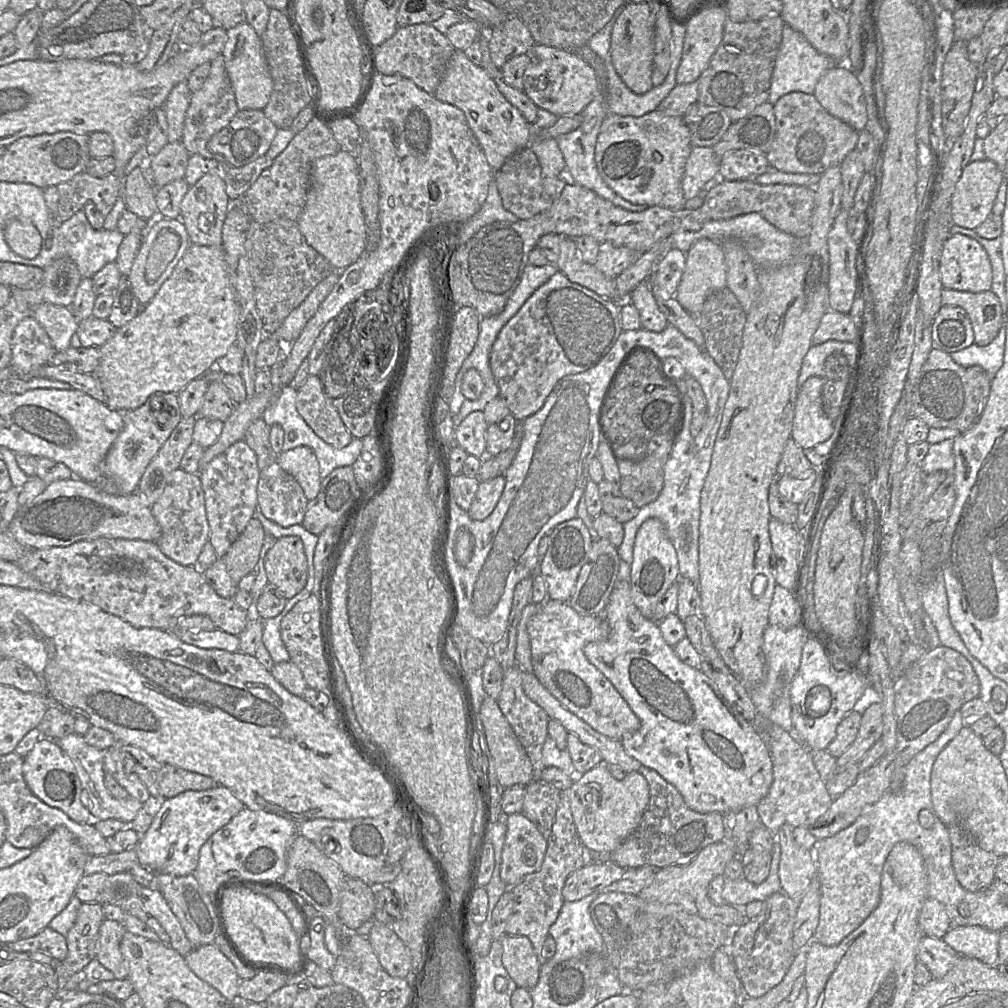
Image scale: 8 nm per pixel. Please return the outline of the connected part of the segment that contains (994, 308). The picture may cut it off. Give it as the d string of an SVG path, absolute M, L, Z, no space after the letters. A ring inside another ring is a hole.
M942 288L941 303L959 306L967 312L975 336L974 343L979 346L990 344L1003 325L1001 303L991 290L969 292Z

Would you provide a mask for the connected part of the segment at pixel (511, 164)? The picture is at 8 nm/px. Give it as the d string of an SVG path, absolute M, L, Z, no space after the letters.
M529 147L512 155L498 171L495 171L493 181L496 183L503 207L518 220L530 219L547 211L553 204L553 198L547 195L542 186L539 161Z

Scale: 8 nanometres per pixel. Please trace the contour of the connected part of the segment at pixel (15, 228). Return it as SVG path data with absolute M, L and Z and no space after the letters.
M12 219L4 230L8 246L23 258L33 259L40 252L42 238L29 219Z

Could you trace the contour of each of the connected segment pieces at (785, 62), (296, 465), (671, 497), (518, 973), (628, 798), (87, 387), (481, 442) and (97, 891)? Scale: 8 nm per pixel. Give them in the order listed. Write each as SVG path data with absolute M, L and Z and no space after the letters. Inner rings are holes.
M784 24L782 40L772 72L768 103L774 105L777 100L790 92L812 94L822 75L838 63L831 58L817 52L805 37Z
M298 446L277 456L276 463L293 476L302 487L308 500L313 500L320 491L322 478L318 460L306 446Z
M685 393L683 395L683 424L677 434L670 456L664 466L664 484L657 499L641 508L637 515L623 524L624 539L618 547L620 559L631 564L633 562L633 547L637 531L649 518L659 519L665 526L666 534L672 542L678 557L680 578L692 581L698 588L699 582L699 522L700 499L705 478L708 474L717 433L716 426L720 421L720 414L714 414L713 418L706 421L706 430L701 434L693 434L690 431L692 420L692 402Z
M504 935L499 940L502 944L502 963L514 983L527 990L536 986L539 980L540 958L535 954L531 941L524 936Z
M602 760L573 783L569 789L569 798L573 820L583 845L598 855L610 855L638 827L649 803L649 786L639 771L626 773L621 780L614 778L607 762Z
M49 363L31 373L29 378L38 376L66 382L72 388L85 392L101 403L106 403L106 396L100 381L94 374L87 374L70 367Z
M484 411L470 413L455 429L454 443L469 455L483 459L487 456L485 434L488 424Z
M129 871L119 872L116 874L94 873L84 875L78 882L74 895L82 903L99 903L99 904L112 904L120 907L124 913L135 916L144 922L150 929L152 929L160 938L160 942L169 945L170 938L161 924L151 916L143 906L141 899L137 894L137 885L139 883L134 879Z

